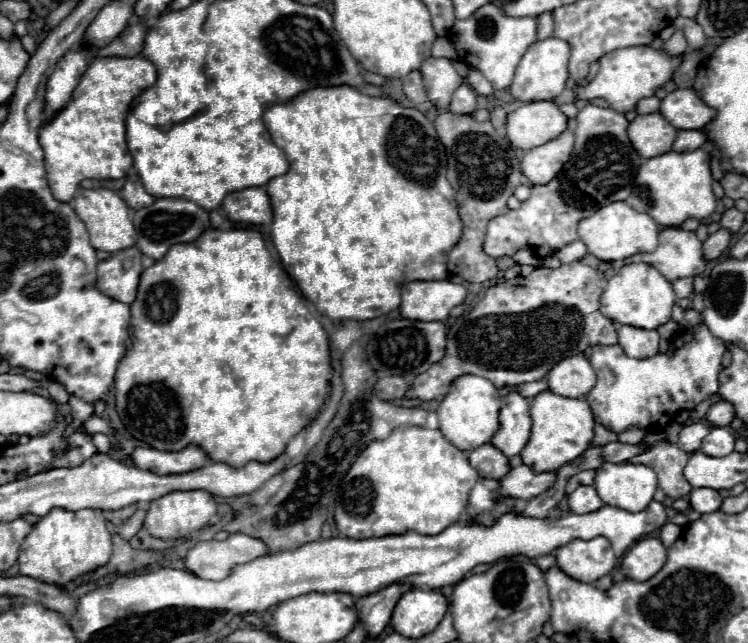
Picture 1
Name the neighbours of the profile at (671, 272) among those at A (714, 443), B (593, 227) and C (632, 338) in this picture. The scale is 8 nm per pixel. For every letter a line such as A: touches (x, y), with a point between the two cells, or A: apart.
A: apart
B: touches (645, 251)
C: apart

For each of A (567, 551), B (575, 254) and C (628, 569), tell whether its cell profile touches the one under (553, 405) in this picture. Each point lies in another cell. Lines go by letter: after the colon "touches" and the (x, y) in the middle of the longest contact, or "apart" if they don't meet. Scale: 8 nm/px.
A: apart
B: apart
C: apart

